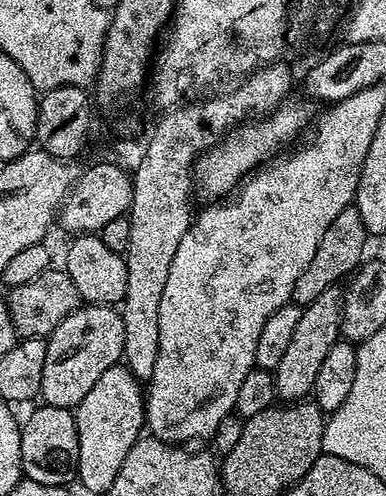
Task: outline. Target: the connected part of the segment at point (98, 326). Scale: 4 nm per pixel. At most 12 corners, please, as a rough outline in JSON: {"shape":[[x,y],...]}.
{"shape":[[85,304],[46,337],[40,399],[74,409],[117,364],[124,320]]}

